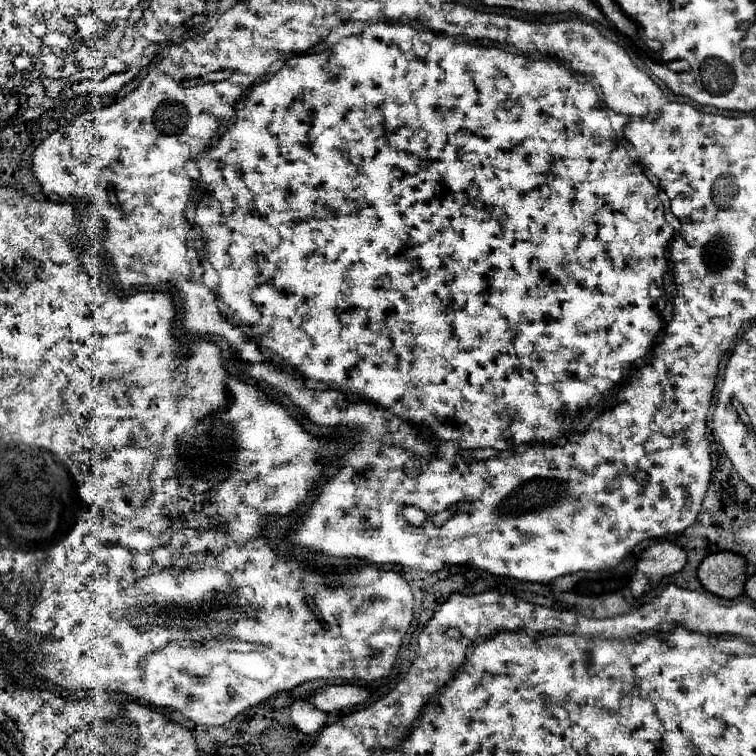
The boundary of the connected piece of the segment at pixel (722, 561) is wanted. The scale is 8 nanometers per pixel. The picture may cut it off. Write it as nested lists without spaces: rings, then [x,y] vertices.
[[[735,552],[709,554],[701,562],[697,574],[703,588],[721,598],[741,596],[747,582],[745,558]]]

